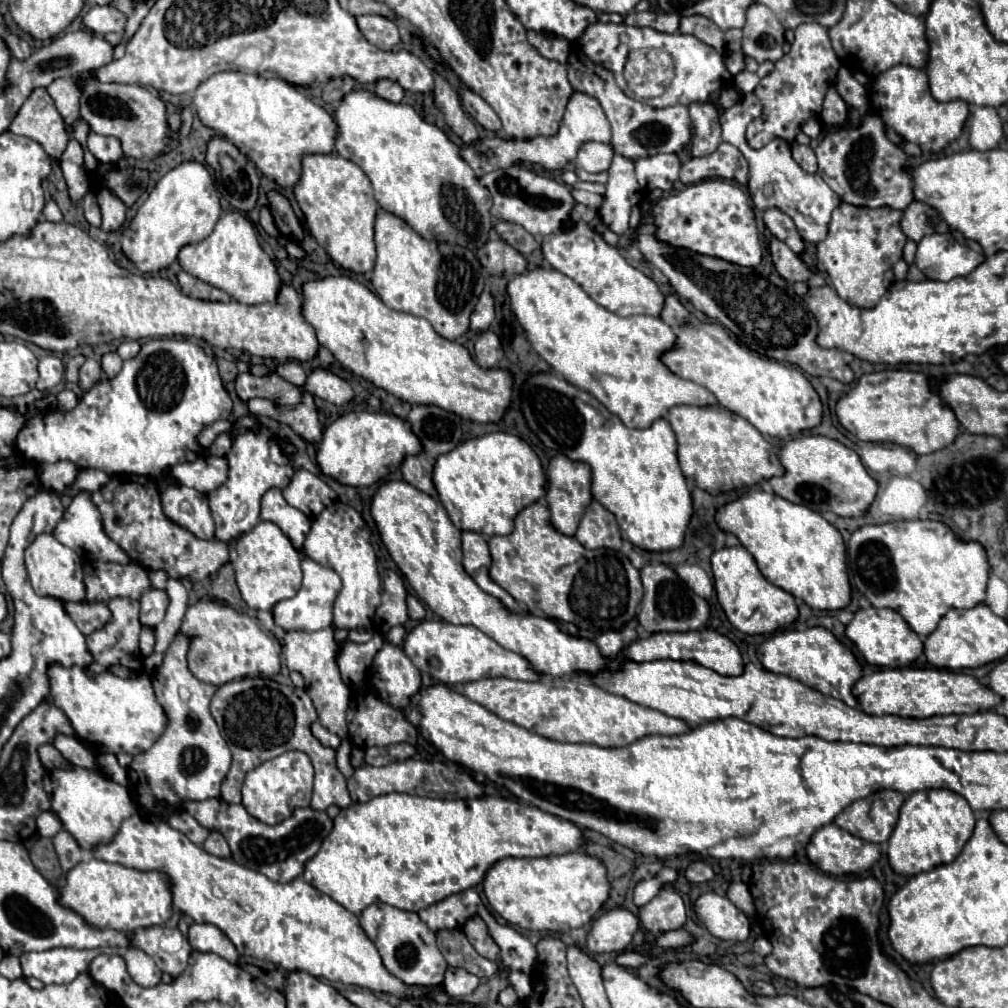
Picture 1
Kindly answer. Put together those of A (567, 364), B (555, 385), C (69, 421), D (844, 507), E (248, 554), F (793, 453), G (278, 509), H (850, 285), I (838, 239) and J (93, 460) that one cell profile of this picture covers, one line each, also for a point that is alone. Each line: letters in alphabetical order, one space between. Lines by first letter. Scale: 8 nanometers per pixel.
A
B
C J
D F
E
G
H I

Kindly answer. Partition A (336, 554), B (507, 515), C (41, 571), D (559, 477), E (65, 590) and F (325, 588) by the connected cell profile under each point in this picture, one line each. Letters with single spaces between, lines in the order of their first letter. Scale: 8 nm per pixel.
A
B
C E
D
F

